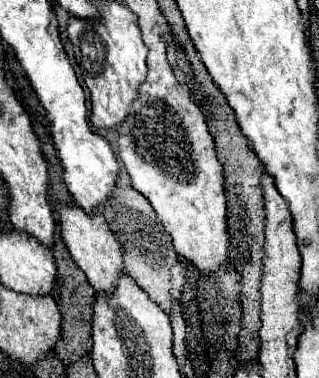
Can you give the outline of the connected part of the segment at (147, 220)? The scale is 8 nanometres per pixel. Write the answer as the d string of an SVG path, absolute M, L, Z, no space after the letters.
M116 187L114 197L108 199L108 203L104 203L100 207L102 215L106 217L110 229L114 231L114 235L118 237L118 241L122 243L124 249L124 265L128 275L136 281L136 285L148 293L148 297L160 305L162 311L170 313L172 309L172 295L170 295L170 269L172 265L178 261L178 253L172 245L170 237L158 237L158 235L170 235L166 233L164 225L158 221L152 205L148 203L148 199L138 193L132 187Z

